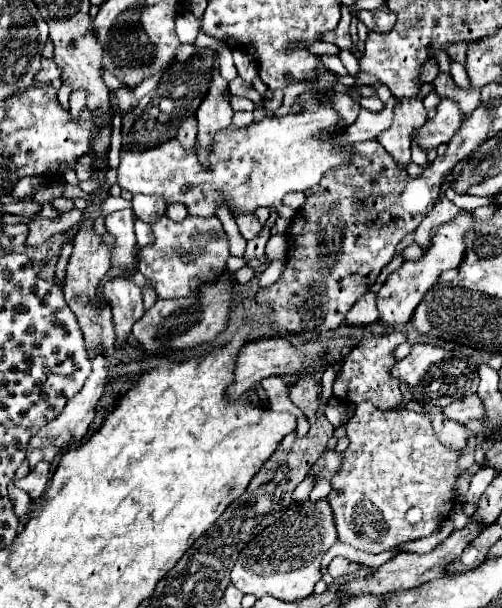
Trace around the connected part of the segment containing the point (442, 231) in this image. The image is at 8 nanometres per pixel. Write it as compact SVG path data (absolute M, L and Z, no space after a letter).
M463 211L461 215L457 215L455 219L439 225L439 231L433 239L433 245L427 249L427 253L419 259L419 261L405 261L397 271L393 271L387 281L383 283L381 291L377 293L377 311L379 311L379 321L385 325L405 325L411 315L413 309L419 305L419 301L423 299L423 295L431 289L431 285L439 279L439 275L447 269L457 269L457 265L463 259L463 237L467 235L467 231L471 229L475 217L469 215L469 211Z

